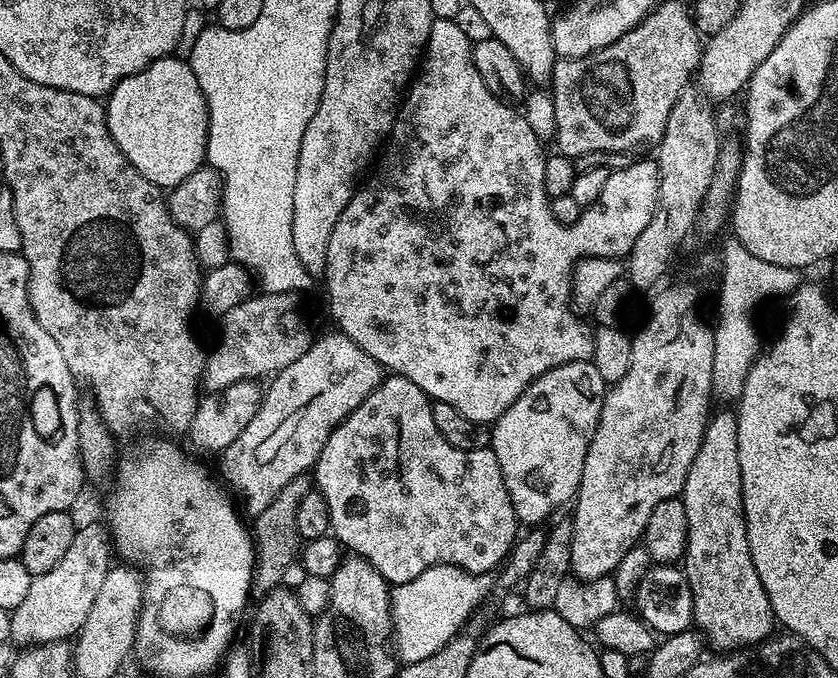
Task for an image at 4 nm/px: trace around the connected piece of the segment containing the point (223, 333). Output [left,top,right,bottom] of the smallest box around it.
[202,292,310,393]

